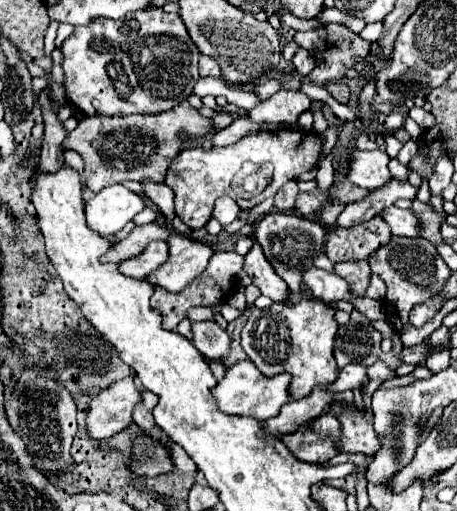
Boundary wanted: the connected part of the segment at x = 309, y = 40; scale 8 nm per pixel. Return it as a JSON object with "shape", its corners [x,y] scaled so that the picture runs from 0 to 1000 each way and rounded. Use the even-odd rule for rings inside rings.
{"shape":[[[713,47],[713,51],[700,51],[691,59],[678,59],[678,63],[648,63],[643,82],[652,90],[670,94],[687,110],[691,133],[674,145],[674,157],[691,160],[691,164],[718,164],[722,157],[753,153],[757,133],[775,129],[775,114],[779,110],[801,114],[801,106],[810,102],[810,82],[792,78],[775,63],[766,63],[766,59],[757,59],[753,51],[740,51],[740,47]]]}

